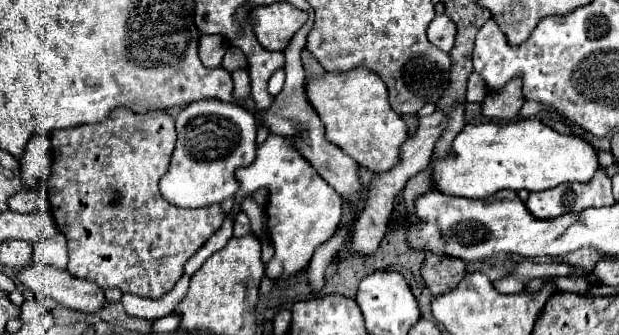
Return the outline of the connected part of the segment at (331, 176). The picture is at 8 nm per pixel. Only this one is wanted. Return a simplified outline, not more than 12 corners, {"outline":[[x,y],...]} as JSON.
{"outline":[[287,49],[287,81],[263,121],[303,157],[359,211],[359,165],[327,141],[305,95],[301,49]]}

